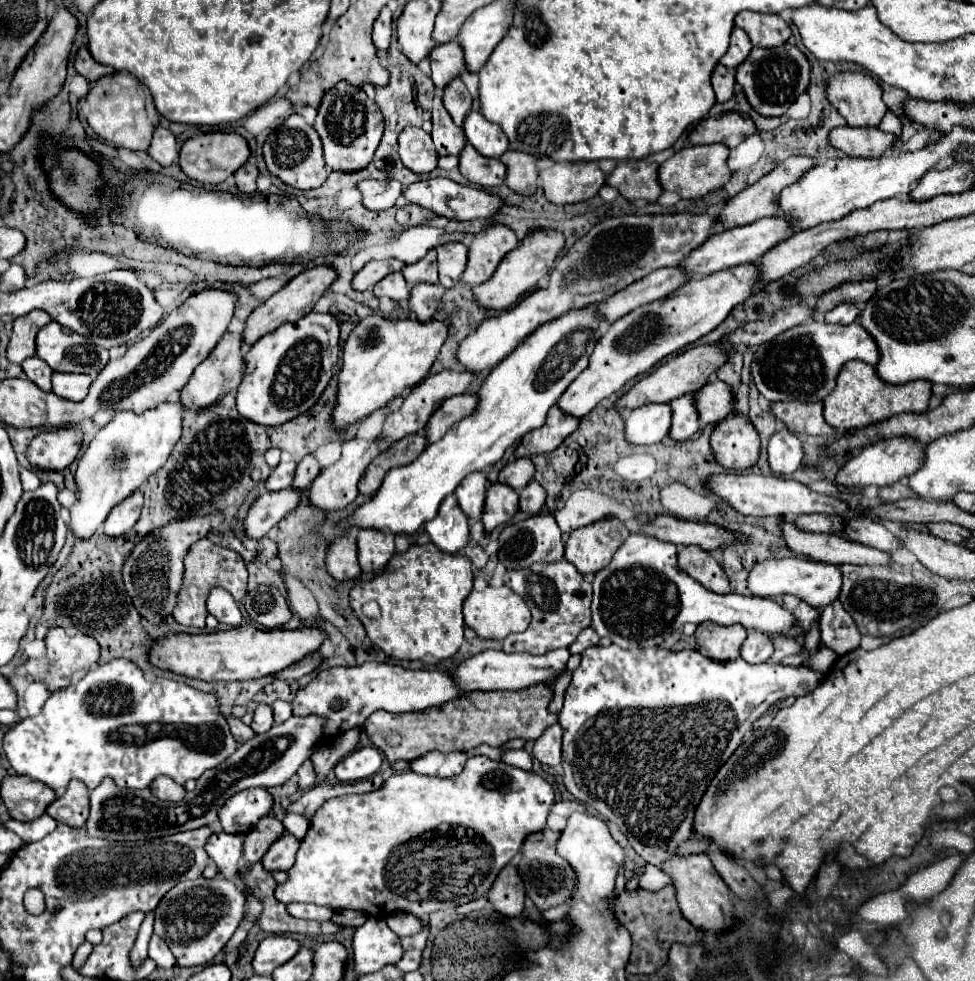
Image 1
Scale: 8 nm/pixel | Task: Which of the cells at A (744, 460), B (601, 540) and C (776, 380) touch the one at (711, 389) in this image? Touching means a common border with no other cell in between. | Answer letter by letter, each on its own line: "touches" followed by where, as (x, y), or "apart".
A: touches (725, 417)
B: apart
C: apart

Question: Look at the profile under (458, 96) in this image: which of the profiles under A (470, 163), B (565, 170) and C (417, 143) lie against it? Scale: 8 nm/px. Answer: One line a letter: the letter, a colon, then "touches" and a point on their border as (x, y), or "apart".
A: apart
B: apart
C: apart

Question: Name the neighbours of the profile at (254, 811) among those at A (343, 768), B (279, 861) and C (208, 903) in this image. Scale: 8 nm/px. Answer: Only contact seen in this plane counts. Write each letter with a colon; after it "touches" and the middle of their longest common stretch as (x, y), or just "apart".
A: apart
B: apart
C: apart

